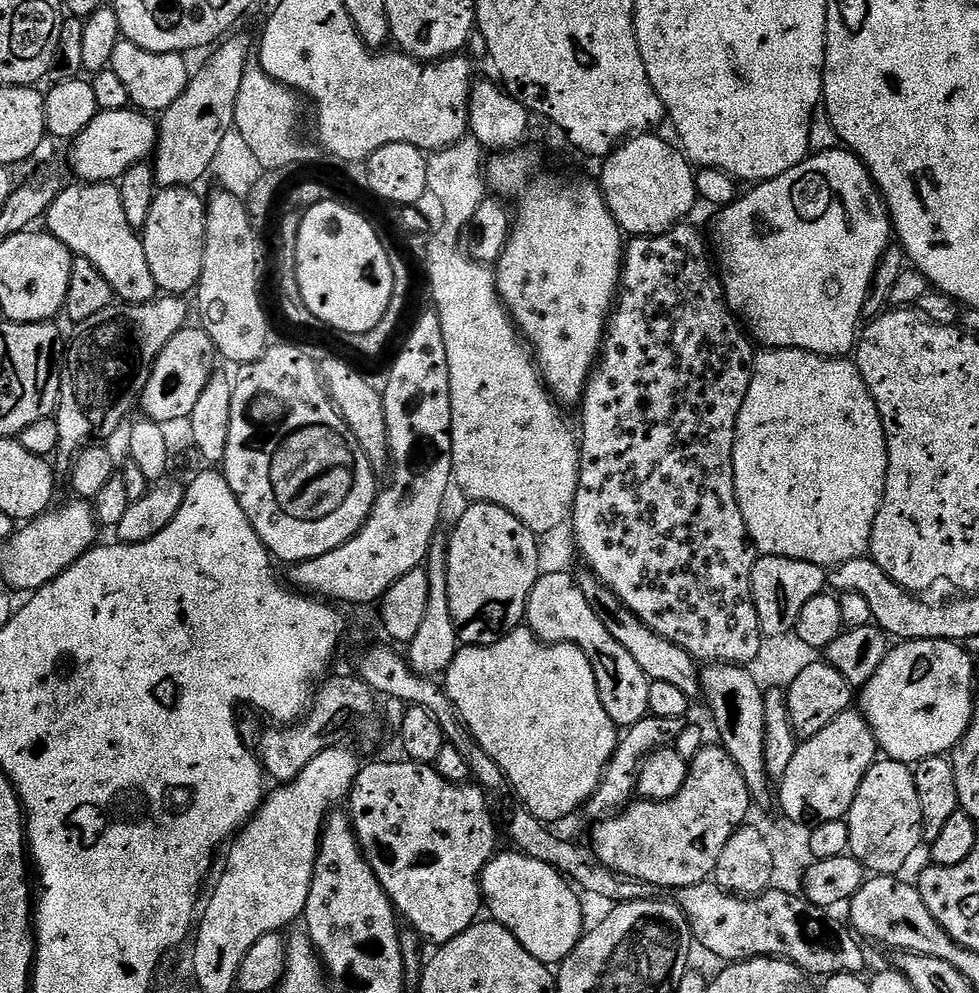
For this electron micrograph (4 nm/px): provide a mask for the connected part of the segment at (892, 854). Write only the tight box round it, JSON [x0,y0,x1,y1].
[846,758,924,876]

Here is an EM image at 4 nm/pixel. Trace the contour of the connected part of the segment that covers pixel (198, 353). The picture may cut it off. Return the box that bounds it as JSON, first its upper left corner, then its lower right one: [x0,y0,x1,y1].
[139,326,218,425]

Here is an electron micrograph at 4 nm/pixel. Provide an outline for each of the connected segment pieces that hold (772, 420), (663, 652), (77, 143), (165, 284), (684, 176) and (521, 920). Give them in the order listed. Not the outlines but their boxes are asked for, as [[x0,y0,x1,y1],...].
[[734,348,888,570],[576,570,702,698],[71,108,157,184],[142,187,207,298],[598,134,698,238],[480,850,586,966]]

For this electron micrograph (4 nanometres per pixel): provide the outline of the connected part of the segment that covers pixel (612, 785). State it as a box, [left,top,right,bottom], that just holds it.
[586,714,685,822]

